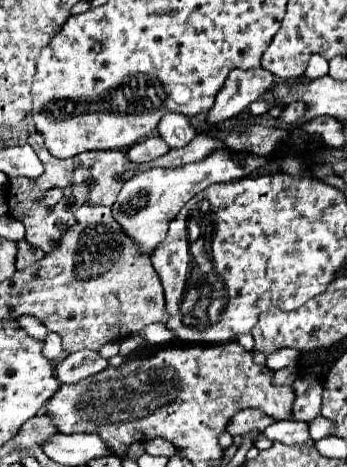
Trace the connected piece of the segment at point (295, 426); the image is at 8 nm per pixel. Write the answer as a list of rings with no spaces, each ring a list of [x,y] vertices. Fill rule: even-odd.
[[[276,421],[262,431],[270,441],[280,441],[284,445],[300,445],[310,439],[308,423],[302,421]]]

